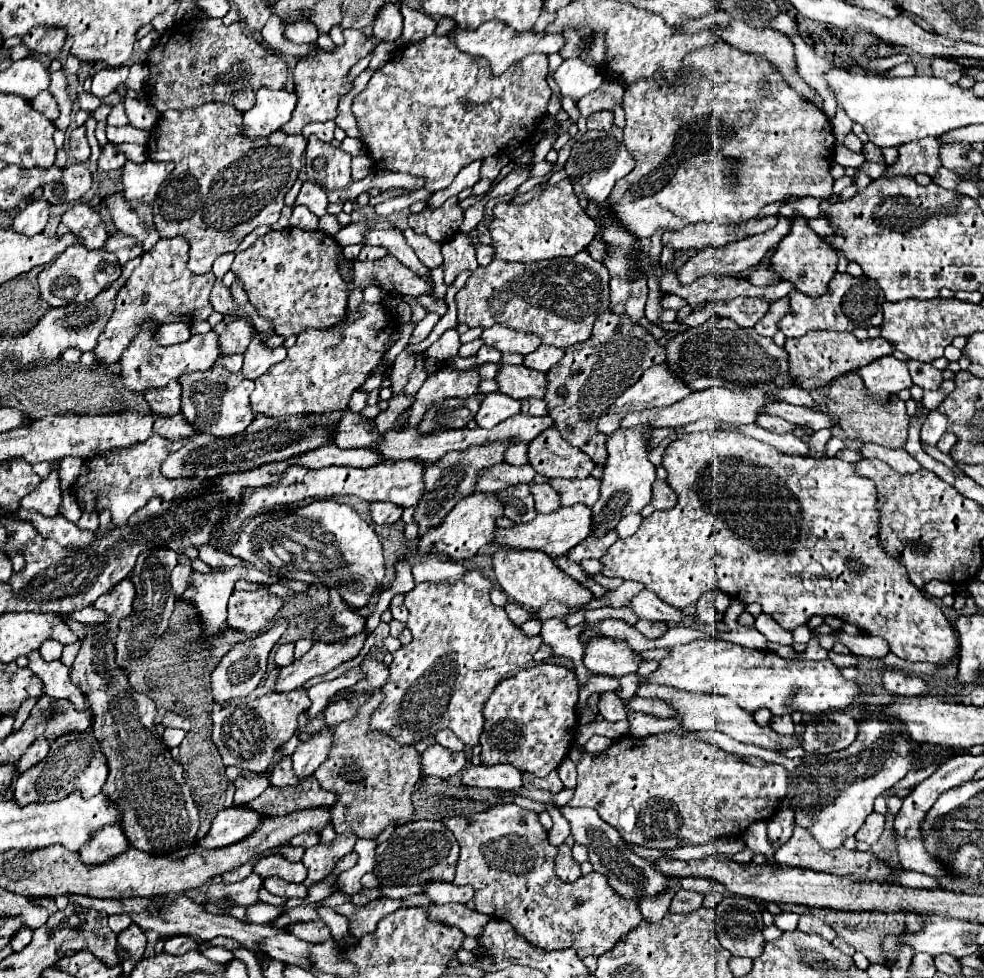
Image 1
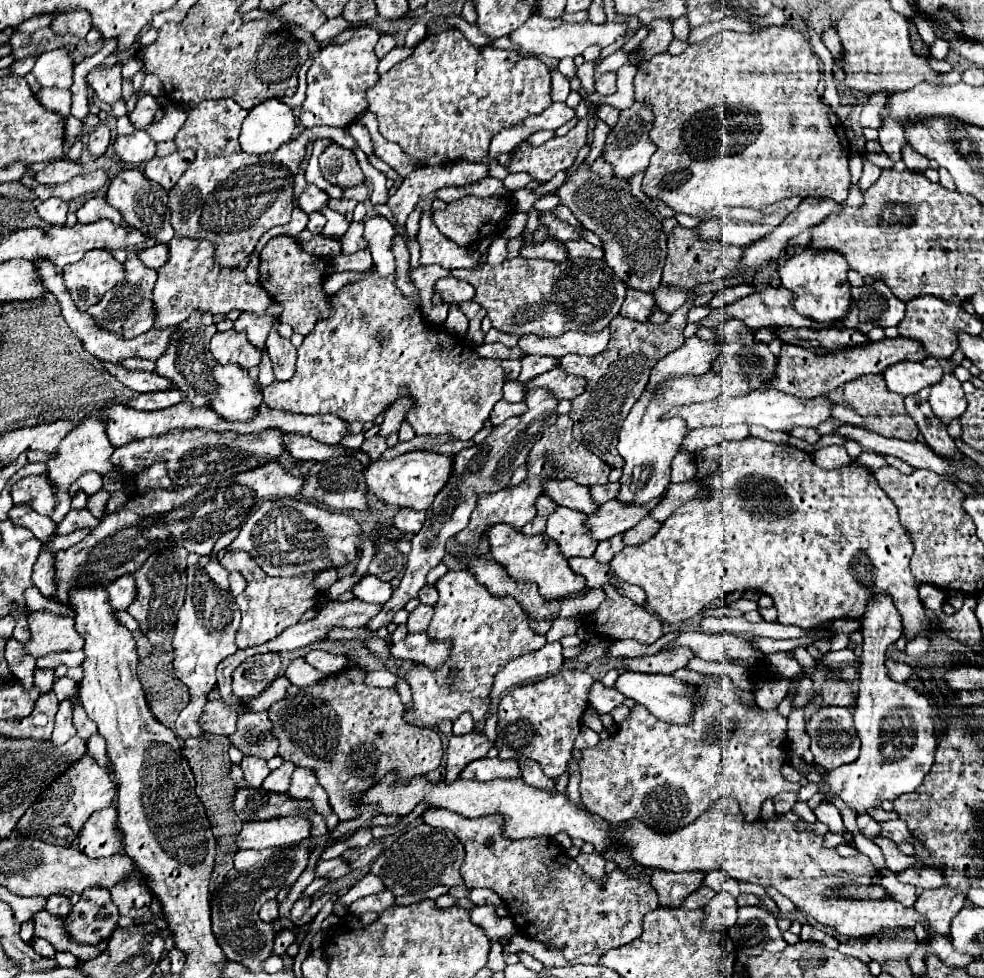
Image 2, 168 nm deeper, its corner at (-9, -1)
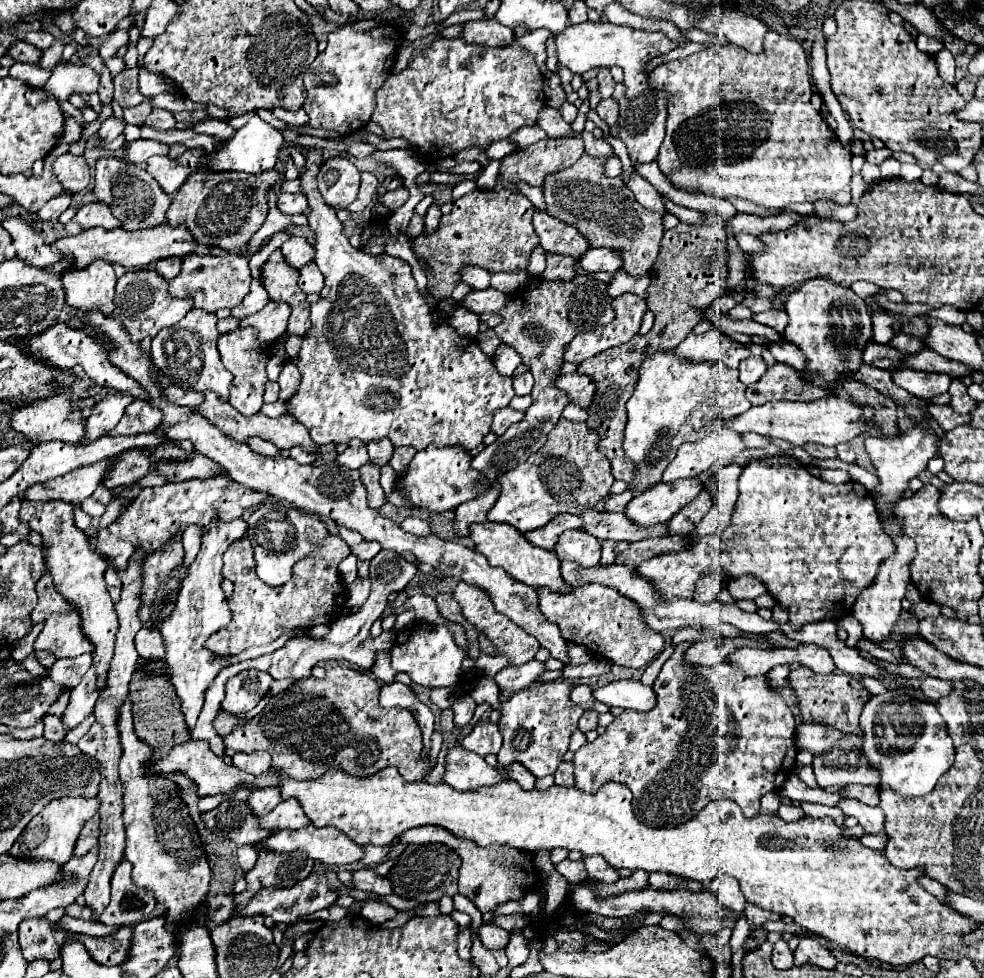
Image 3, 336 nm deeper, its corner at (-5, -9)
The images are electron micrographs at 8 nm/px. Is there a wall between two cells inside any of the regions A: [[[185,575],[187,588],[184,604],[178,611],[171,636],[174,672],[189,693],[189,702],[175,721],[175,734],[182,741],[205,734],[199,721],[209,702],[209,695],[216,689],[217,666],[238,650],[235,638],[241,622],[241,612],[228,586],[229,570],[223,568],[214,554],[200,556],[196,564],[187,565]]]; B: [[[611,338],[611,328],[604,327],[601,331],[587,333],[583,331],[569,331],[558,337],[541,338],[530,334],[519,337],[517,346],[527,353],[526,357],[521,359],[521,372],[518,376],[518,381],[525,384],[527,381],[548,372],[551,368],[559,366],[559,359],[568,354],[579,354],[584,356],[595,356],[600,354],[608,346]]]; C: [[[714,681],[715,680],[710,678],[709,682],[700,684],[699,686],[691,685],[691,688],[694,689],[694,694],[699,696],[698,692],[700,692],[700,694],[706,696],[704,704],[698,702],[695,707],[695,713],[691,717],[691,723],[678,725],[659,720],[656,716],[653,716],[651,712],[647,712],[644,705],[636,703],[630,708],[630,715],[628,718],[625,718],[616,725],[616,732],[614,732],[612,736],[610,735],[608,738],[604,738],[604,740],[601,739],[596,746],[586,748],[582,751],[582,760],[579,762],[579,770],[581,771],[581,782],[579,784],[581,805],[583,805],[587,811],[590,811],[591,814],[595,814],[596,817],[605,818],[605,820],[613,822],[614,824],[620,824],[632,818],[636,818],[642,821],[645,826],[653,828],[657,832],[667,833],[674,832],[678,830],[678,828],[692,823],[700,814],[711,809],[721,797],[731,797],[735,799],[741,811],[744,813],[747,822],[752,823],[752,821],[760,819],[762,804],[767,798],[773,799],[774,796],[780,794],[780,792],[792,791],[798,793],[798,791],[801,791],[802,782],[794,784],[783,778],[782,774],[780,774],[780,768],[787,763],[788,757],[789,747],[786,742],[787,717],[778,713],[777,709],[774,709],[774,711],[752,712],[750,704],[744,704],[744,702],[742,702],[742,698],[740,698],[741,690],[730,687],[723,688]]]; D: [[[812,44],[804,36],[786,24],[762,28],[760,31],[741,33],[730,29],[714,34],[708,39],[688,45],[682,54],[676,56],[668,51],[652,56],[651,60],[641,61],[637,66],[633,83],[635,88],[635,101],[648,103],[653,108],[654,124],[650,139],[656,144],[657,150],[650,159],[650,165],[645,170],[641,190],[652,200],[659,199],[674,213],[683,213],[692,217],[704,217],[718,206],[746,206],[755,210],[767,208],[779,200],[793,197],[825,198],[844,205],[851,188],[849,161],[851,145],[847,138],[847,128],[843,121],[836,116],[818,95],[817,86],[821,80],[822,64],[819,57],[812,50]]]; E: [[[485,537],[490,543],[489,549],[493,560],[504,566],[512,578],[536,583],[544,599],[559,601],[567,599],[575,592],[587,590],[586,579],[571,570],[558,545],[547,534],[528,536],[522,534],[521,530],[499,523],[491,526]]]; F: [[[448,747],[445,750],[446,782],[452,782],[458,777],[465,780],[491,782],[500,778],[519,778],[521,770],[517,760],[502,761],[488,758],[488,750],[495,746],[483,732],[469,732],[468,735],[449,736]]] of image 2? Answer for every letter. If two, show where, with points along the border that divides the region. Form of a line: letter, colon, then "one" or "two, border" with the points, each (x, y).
A: one
B: two, border (527, 355), (530, 353), (550, 355), (558, 359)
C: one
D: one
E: one
F: two, border (485, 757), (479, 757), (468, 763), (460, 772), (460, 776)

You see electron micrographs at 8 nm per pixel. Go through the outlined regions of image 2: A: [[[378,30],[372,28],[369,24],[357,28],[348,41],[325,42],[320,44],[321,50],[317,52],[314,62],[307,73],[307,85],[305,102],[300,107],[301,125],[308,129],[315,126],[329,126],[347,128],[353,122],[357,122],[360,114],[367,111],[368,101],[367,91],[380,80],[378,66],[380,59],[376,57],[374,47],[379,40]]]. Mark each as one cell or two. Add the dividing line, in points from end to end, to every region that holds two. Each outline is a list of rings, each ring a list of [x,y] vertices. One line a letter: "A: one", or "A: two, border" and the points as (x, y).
A: one

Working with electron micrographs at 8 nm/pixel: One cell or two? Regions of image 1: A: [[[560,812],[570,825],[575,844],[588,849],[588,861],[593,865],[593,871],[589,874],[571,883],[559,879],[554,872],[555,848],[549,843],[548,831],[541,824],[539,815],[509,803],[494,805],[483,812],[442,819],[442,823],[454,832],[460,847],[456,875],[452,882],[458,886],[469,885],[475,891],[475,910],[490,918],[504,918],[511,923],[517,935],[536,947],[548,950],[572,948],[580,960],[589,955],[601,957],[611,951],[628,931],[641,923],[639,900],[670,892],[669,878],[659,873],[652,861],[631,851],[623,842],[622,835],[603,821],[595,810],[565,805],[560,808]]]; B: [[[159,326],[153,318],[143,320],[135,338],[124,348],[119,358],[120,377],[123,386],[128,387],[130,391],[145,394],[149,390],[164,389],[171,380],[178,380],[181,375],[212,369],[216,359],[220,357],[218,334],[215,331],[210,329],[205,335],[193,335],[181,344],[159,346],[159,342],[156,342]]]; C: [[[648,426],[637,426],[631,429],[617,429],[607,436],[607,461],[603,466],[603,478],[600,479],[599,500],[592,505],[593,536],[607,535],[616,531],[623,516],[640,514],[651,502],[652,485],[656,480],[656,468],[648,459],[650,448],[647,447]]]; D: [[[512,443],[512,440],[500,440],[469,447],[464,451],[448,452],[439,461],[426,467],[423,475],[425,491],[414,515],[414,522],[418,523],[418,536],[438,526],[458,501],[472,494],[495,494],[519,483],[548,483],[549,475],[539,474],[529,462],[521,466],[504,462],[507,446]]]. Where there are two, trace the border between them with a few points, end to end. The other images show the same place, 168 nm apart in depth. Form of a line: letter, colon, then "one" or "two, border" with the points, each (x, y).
A: two, border (593, 871), (601, 872), (606, 877), (608, 884), (619, 895), (637, 902)
B: one
C: one
D: two, border (503, 462), (483, 469), (477, 475), (477, 480), (473, 485), (473, 493)

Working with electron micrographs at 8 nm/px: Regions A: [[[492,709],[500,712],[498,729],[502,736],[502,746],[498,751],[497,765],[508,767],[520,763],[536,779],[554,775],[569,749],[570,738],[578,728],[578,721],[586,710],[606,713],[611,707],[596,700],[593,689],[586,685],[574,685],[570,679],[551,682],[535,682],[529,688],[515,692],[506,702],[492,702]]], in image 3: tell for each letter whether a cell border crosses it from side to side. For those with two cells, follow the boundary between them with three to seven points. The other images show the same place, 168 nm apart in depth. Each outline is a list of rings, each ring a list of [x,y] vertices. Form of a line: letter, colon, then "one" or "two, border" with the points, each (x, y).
A: two, border (575, 685), (571, 689), (569, 696), (584, 710)

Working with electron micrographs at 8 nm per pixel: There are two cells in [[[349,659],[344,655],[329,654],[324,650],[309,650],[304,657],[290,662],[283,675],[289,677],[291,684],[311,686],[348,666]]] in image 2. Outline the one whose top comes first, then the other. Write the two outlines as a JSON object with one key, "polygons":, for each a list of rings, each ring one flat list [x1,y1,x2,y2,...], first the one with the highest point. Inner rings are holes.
{"polygons":[[[309,650,305,655,306,662,322,672,324,677,334,674,348,666,349,659,344,655,329,654,324,650]],[[304,657,292,660,283,675,287,675,290,683,299,687,311,686,324,678,324,674,310,666]]]}

